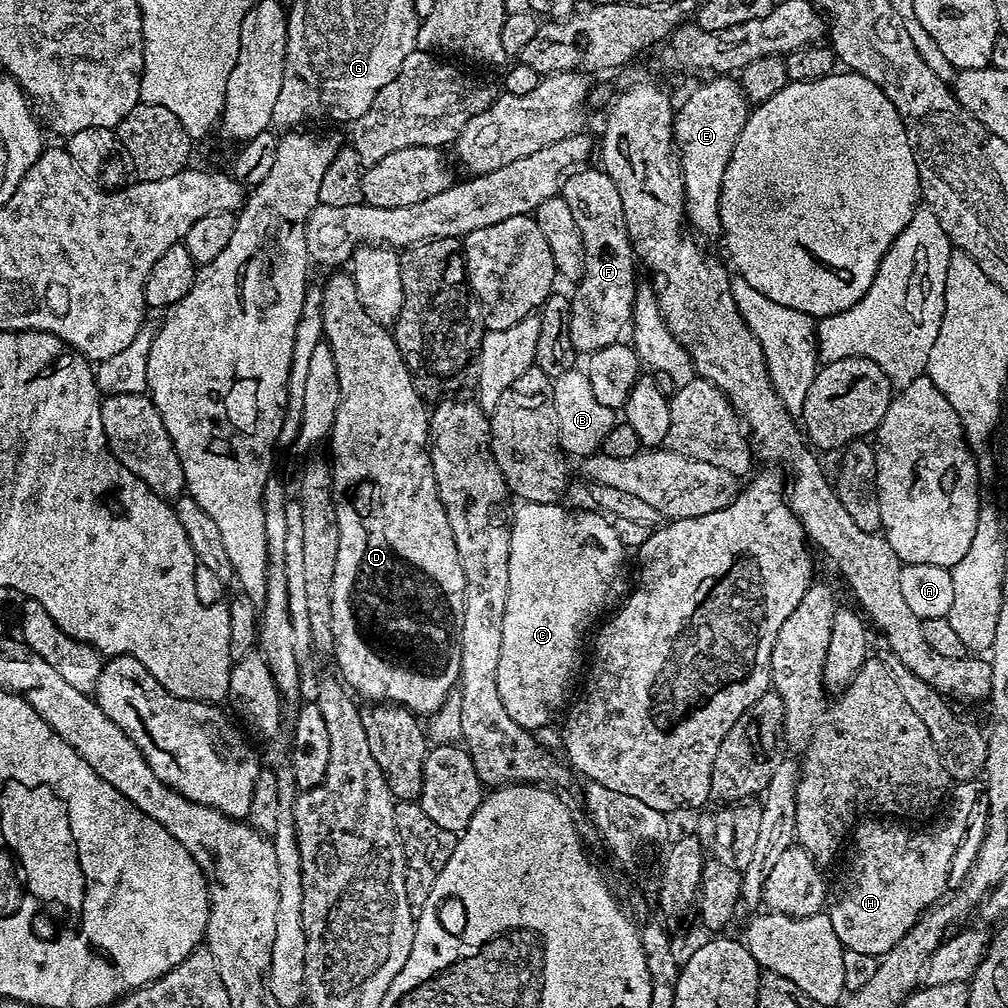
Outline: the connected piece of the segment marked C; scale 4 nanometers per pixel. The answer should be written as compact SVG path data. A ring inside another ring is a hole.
M524 502L512 513L510 590L506 594L506 614L502 614L502 650L498 654L496 681L498 698L502 698L506 714L510 714L518 726L529 730L547 726L548 708L565 707L564 699L576 680L580 659L586 656L584 635L591 633L601 617L625 599L629 587L628 564L624 561L626 549L618 538L615 523L599 511L575 512L564 506L560 502Z

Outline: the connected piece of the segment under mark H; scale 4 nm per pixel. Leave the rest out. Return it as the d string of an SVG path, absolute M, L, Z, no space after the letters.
M976 786L959 789L960 800L953 802L948 817L937 828L907 828L904 824L891 824L888 818L865 818L856 825L850 840L852 865L848 868L848 881L840 897L831 901L826 912L830 926L834 926L834 934L838 934L845 948L877 958L884 956L895 944L902 942L904 935L929 908L941 903L949 895L948 878L956 852L963 844L975 845L981 839L981 828L988 814L987 795L981 789L979 792L972 787Z

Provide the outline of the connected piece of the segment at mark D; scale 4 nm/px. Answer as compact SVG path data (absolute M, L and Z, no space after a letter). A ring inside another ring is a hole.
M336 270L333 272L336 273L334 273L328 281L323 281L322 284L324 289L324 297L322 298L322 322L324 323L324 340L332 348L332 353L334 354L334 366L338 366L338 386L340 387L338 414L332 423L332 434L330 437L330 445L332 444L332 456L330 455L330 463L332 465L332 497L336 503L336 513L338 514L338 559L337 565L334 568L334 590L332 591L332 629L334 630L335 644L334 659L336 659L337 666L340 667L340 673L338 673L339 679L343 681L357 697L365 696L365 698L368 699L368 702L399 704L401 708L408 708L411 712L417 714L431 714L437 712L437 710L448 701L450 693L457 687L460 679L460 631L462 630L462 614L464 613L464 607L466 606L466 574L462 574L462 558L458 558L458 546L454 546L454 530L450 530L450 518L446 518L446 510L440 501L440 491L436 489L436 479L432 473L432 461L429 453L426 451L426 445L430 440L430 412L426 407L426 401L416 393L416 387L412 381L410 370L406 366L406 362L402 358L402 354L396 345L395 335L393 335L385 325L374 322L374 318L370 318L370 314L366 314L362 302L358 302L358 290L354 286L351 275L344 270Z

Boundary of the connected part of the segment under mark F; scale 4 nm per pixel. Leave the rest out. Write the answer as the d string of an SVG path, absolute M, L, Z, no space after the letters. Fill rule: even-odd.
M585 166L570 174L562 189L566 206L570 206L570 214L574 214L574 219L578 221L578 230L582 230L582 246L586 250L584 274L575 285L576 293L570 296L570 338L580 354L591 354L611 344L621 343L623 336L620 335L623 332L625 335L632 323L632 308L636 305L638 287L638 261L626 230L618 186L614 186L603 167L592 167Z

